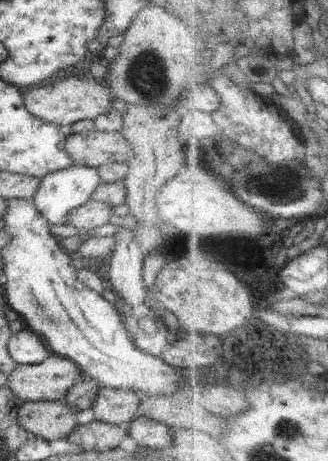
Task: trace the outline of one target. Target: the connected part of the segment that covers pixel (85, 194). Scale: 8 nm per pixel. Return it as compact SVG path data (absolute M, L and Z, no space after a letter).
M89 166L66 167L60 171L46 174L39 177L39 184L36 193L33 195L35 208L53 224L67 224L67 213L84 205L91 199L94 190L101 184L101 177L98 169Z

